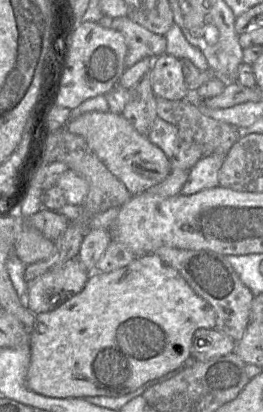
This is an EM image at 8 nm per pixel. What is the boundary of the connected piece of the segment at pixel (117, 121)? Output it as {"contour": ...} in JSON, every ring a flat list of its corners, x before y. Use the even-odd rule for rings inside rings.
{"contour":[[86,112,66,123,68,131,82,136,91,150,130,191,137,195,161,183,171,173,170,159,164,151,140,134,122,114]]}

